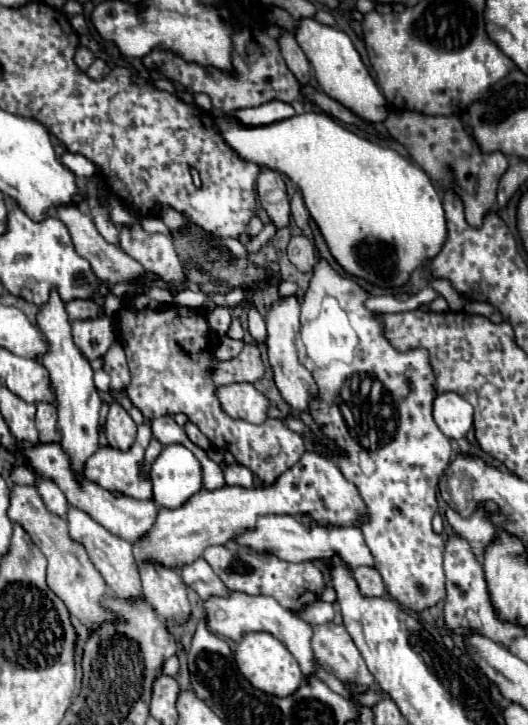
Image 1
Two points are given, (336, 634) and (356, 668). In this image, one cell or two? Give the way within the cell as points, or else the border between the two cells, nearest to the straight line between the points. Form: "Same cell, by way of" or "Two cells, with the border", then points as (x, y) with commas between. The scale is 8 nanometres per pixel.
Same cell, by way of (347, 652)

